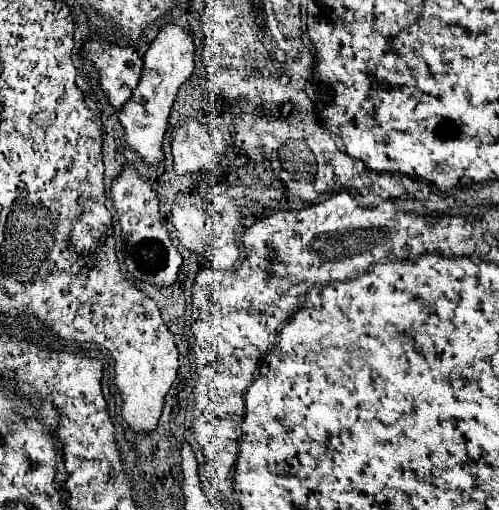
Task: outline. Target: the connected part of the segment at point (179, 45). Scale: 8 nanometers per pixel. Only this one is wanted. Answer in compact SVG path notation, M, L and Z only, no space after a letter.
M165 25L143 57L143 71L139 83L133 87L133 97L119 113L127 147L141 155L143 163L147 163L151 169L157 169L163 159L161 141L167 131L167 119L179 85L193 73L193 53L195 45L191 35L177 25Z

